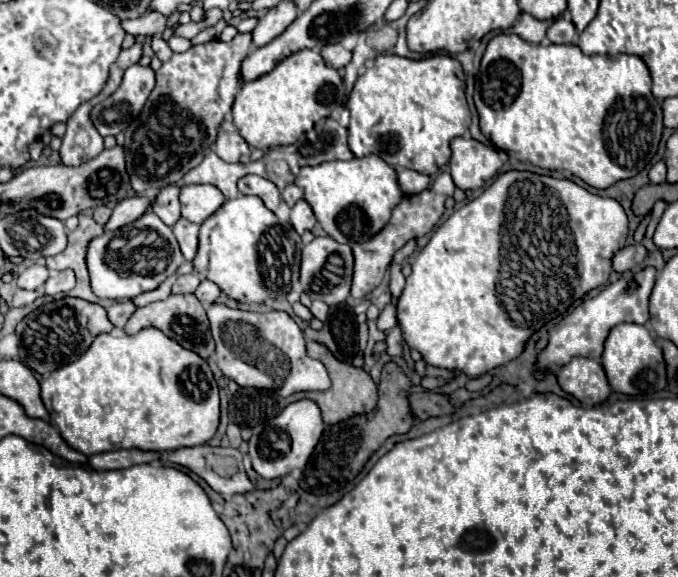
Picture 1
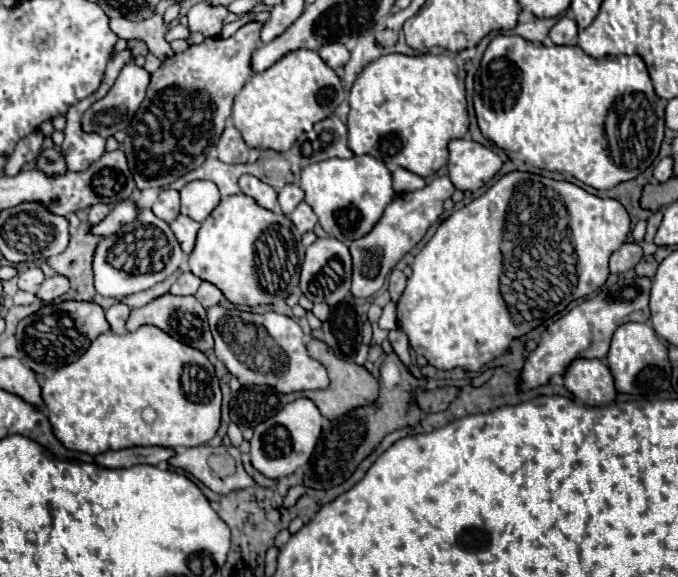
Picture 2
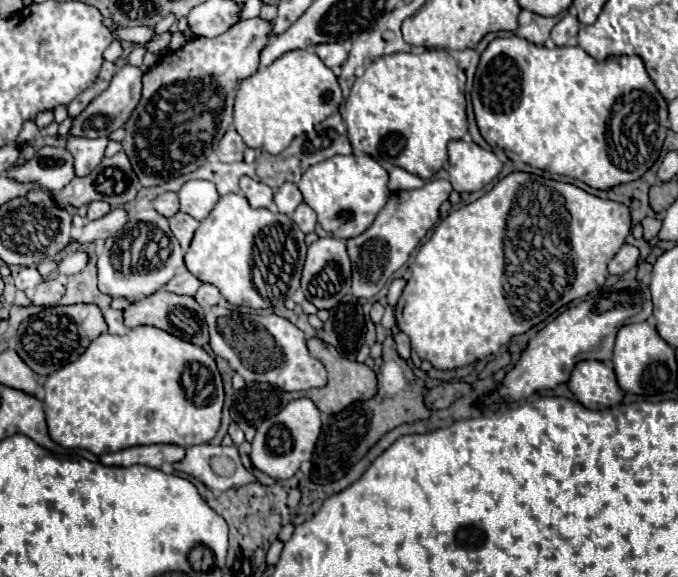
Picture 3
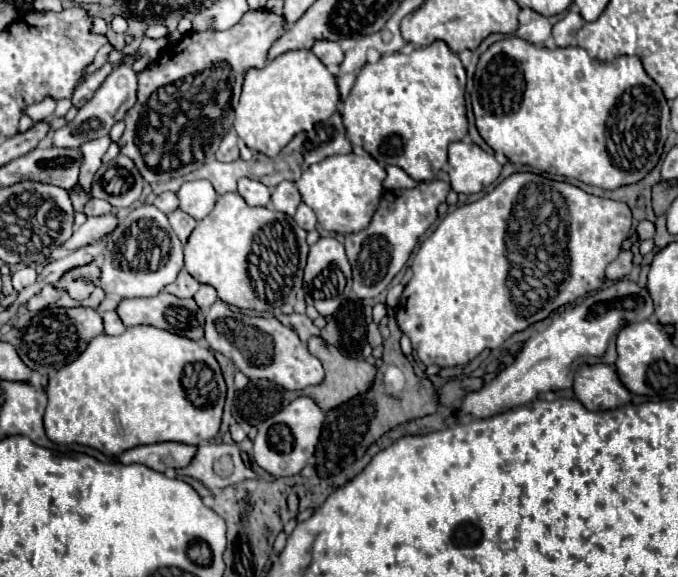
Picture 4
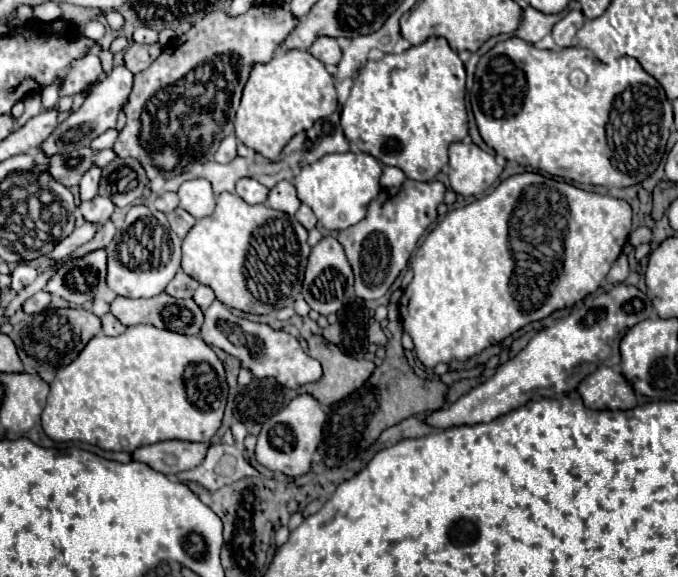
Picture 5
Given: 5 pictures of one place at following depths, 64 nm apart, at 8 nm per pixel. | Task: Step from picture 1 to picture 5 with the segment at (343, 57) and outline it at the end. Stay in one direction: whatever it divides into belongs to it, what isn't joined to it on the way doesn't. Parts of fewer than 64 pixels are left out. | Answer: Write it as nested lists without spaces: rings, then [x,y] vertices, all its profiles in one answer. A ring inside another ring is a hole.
[[[320,36],[316,38],[316,42],[308,48],[308,52],[318,58],[322,64],[338,64],[340,58],[342,58],[342,52],[340,52],[340,46],[334,38],[328,38],[328,36]]]

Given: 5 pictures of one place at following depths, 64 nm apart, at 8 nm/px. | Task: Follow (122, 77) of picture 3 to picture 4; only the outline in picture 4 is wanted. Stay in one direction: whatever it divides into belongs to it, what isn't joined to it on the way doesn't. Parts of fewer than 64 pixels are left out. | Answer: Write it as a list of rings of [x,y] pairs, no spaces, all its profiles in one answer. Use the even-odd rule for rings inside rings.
[[[126,64],[114,66],[110,76],[104,80],[104,84],[92,96],[92,100],[88,100],[78,110],[76,118],[72,122],[68,122],[66,126],[62,126],[60,130],[54,130],[50,134],[52,146],[56,146],[56,148],[80,148],[88,140],[94,140],[94,138],[108,134],[110,128],[118,122],[118,112],[120,112],[120,120],[122,120],[126,110],[130,110],[134,106],[134,102],[136,102],[136,72]]]

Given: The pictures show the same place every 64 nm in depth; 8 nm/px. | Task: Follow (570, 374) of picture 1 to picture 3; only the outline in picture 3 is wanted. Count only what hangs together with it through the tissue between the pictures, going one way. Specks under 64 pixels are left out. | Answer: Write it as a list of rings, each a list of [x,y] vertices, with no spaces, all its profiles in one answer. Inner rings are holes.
[[[584,360],[572,370],[568,388],[590,410],[604,410],[622,402],[624,392],[616,382],[614,368],[604,362]]]

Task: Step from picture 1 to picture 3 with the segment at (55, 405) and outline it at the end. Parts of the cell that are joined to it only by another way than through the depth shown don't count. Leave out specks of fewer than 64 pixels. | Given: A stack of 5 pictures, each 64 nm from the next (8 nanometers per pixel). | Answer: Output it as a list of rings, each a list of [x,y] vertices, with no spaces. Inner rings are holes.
[[[136,326],[124,336],[100,334],[72,364],[56,370],[44,382],[48,432],[66,448],[86,448],[98,456],[138,444],[196,446],[210,442],[220,428],[224,386],[214,358],[200,346],[180,340],[156,326]]]

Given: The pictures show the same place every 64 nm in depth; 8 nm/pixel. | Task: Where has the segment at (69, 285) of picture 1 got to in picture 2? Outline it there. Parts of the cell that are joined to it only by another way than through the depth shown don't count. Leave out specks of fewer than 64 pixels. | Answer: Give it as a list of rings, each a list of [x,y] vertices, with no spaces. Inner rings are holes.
[[[54,276],[54,278],[46,278],[42,282],[42,286],[38,288],[36,296],[44,302],[52,302],[54,298],[62,296],[68,290],[68,280],[64,276]]]

